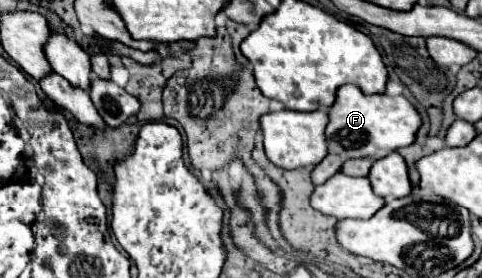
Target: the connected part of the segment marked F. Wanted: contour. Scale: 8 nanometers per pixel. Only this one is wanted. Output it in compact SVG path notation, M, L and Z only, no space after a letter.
M345 85L337 91L337 103L329 107L329 151L345 155L345 159L367 157L371 161L383 159L389 153L407 147L415 141L423 119L419 111L405 99L389 95L367 95L357 85Z

